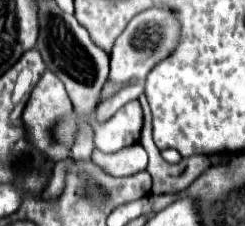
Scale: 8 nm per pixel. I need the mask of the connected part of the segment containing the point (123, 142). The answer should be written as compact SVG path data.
M137 99L129 101L107 123L97 123L95 113L91 113L91 125L95 131L95 147L105 153L115 153L123 147L135 145L143 129L141 103Z

